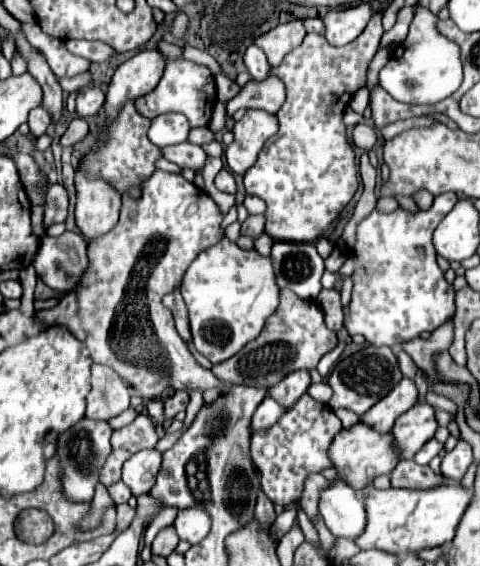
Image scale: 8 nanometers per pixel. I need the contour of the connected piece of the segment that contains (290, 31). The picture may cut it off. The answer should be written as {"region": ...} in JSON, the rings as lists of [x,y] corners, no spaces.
{"region":[[[296,19],[296,21],[282,23],[282,25],[274,27],[272,31],[260,35],[254,43],[266,53],[268,63],[272,67],[278,67],[278,63],[282,63],[286,53],[290,53],[294,47],[302,45],[304,35],[306,35],[304,21]]]}

